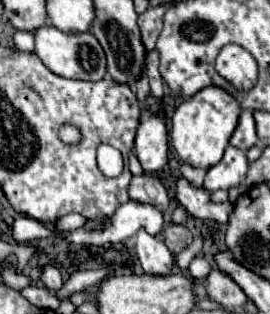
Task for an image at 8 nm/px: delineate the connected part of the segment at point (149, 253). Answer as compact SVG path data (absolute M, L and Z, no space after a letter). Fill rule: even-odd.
M139 232L135 236L135 254L145 274L167 276L175 266L175 256L165 246L165 242L155 236L149 236L147 232Z

